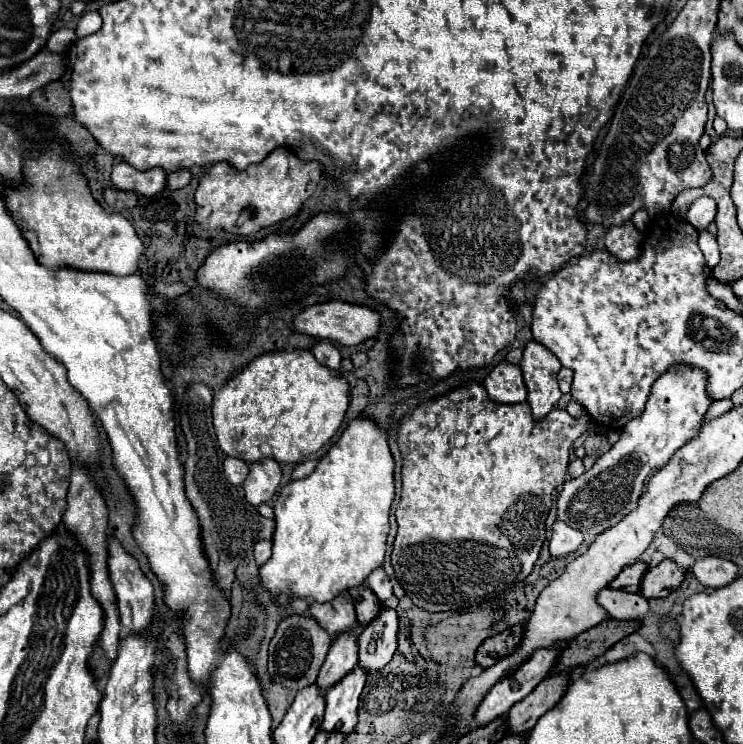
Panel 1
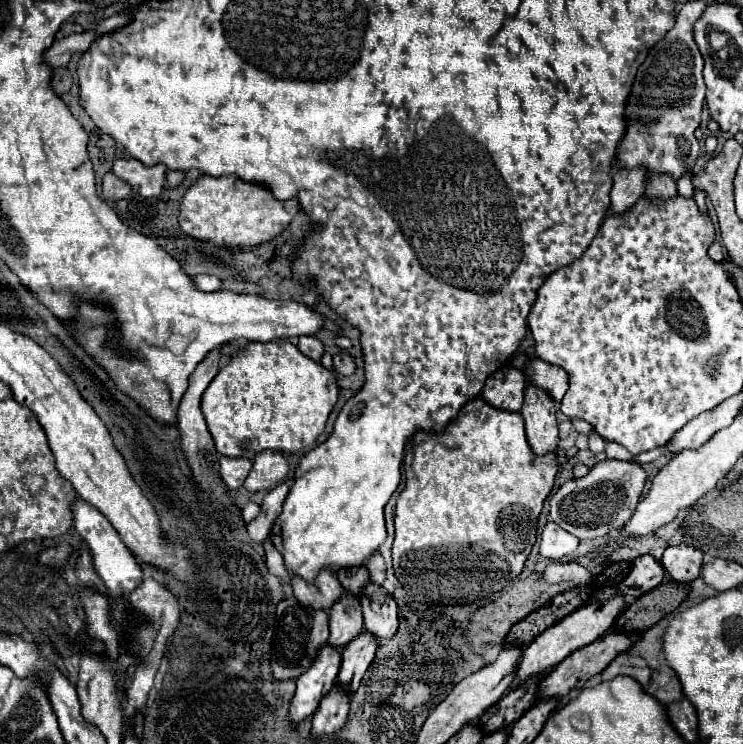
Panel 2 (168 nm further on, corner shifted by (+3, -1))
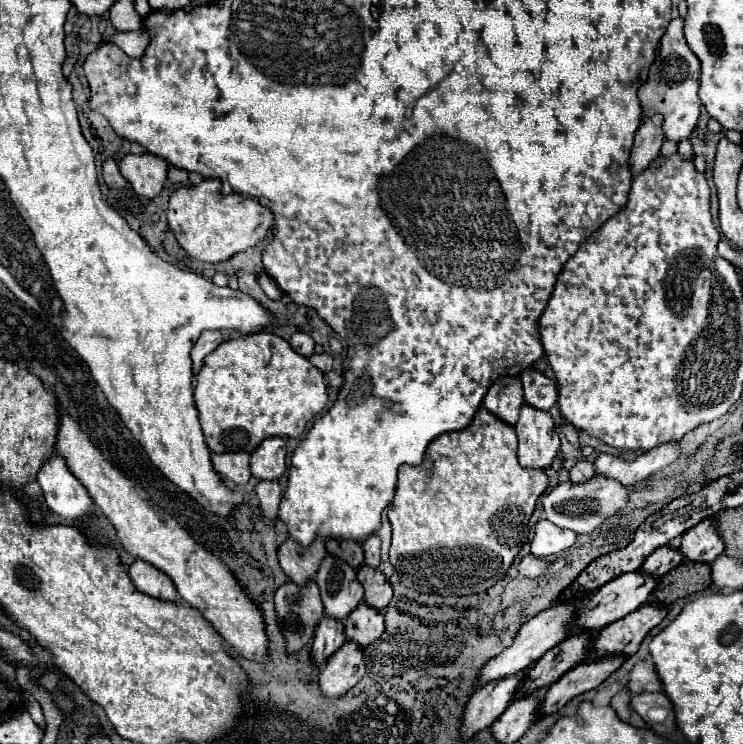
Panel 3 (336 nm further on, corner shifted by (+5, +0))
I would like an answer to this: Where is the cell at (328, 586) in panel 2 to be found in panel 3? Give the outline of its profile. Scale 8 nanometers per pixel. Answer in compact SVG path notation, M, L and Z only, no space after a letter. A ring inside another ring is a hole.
M290 537L278 547L278 561L284 573L296 583L304 585L306 581L314 579L320 561L324 559L326 549L324 549L324 539L316 539L314 545L302 547L294 543Z

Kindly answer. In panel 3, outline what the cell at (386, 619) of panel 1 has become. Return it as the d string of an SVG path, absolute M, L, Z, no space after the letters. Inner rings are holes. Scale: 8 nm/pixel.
M368 565L358 567L358 581L362 583L362 587L366 591L364 593L366 605L380 611L382 607L386 607L390 603L392 587L380 569L370 569Z

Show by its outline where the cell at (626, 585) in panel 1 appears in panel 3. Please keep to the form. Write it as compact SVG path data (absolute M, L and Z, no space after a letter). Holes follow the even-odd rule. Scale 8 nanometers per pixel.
M664 545L664 547L658 547L654 553L650 553L650 555L644 559L640 571L642 571L642 573L650 573L650 575L654 575L654 577L662 577L662 575L668 573L670 569L678 567L682 561L684 561L684 557L682 557L680 549L674 549L674 547L670 547L670 545Z

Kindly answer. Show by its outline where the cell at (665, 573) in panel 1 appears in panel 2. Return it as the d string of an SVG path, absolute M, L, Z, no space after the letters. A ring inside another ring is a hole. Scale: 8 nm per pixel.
M668 546L660 564L664 566L664 572L674 582L690 584L700 576L702 568L702 552L690 548L690 546Z

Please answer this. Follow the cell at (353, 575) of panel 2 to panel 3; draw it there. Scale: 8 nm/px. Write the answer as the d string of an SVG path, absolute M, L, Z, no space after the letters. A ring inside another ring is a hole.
M328 539L326 549L340 559L348 561L354 569L358 569L364 563L364 553L362 553L362 543L360 541L338 541L338 539Z

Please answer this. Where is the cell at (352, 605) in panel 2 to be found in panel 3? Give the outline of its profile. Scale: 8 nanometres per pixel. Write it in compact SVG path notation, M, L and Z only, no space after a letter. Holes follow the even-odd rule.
M330 553L322 559L314 581L320 587L324 613L330 617L344 619L364 599L364 589L358 583L356 569Z

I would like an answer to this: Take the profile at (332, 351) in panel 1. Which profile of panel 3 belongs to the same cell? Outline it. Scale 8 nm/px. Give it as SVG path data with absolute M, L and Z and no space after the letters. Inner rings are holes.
M300 331L294 333L288 343L290 343L290 347L294 347L296 353L300 353L304 357L310 357L314 353L314 339L306 333L300 333Z

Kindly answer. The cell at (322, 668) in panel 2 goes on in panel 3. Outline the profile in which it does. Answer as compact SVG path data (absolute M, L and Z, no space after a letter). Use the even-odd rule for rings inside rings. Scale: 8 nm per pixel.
M322 617L322 623L318 623L318 629L314 633L312 643L312 657L316 665L322 665L338 647L346 641L344 635L344 623L334 617Z

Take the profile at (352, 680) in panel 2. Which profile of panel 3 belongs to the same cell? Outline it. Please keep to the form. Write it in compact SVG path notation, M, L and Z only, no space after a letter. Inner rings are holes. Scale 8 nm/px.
M364 601L344 619L344 631L350 641L356 641L362 647L368 647L384 631L384 615L370 609Z

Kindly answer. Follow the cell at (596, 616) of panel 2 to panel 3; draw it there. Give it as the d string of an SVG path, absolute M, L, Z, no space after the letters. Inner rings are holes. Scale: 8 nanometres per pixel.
M634 571L634 573L622 573L622 577L616 577L614 581L606 583L604 587L600 587L586 603L584 607L580 609L578 613L578 631L586 631L586 629L596 629L600 631L602 627L610 625L612 621L618 621L622 617L626 617L628 613L632 613L634 609L642 607L650 593L654 591L658 579L654 579L654 575L648 575L648 573L640 573L640 571Z

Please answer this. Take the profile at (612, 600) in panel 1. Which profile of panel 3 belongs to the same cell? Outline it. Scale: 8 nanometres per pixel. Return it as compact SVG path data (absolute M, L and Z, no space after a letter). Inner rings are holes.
M534 555L522 557L522 561L520 561L520 565L518 565L518 571L520 571L522 575L526 575L526 577L538 577L538 575L542 575L542 571L546 571L546 569L548 569L548 563L542 561L542 559L538 559L538 557L534 557Z

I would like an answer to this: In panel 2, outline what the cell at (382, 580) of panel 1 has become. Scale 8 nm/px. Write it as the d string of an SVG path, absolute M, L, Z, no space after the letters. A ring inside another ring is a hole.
M378 552L378 554L372 554L372 558L368 558L366 568L368 568L368 572L370 572L370 580L376 582L378 586L382 586L384 580L386 580L386 564L384 564L380 552Z

